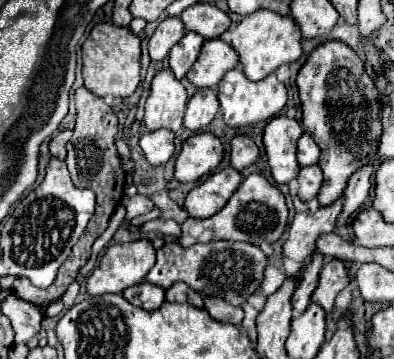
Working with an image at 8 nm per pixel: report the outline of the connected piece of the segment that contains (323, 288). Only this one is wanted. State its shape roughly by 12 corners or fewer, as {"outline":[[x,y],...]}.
{"outline":[[331,259],[311,301],[331,313],[337,293],[349,285],[345,263]]}

